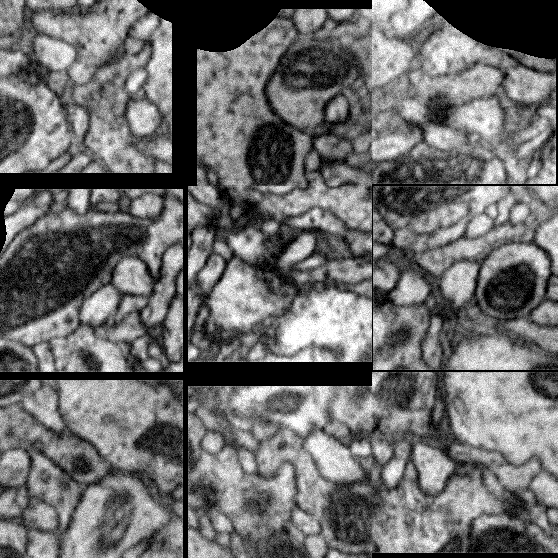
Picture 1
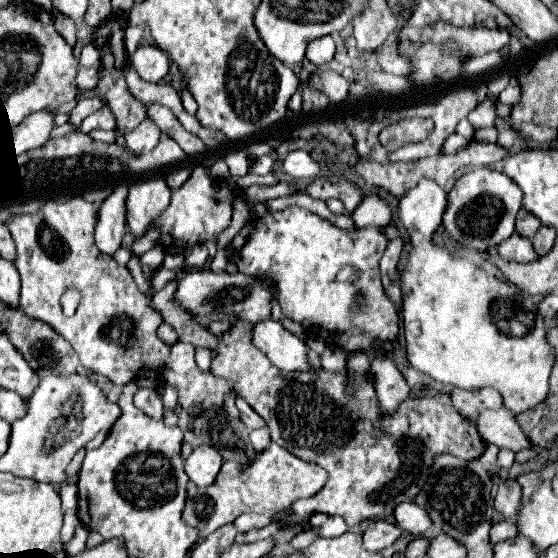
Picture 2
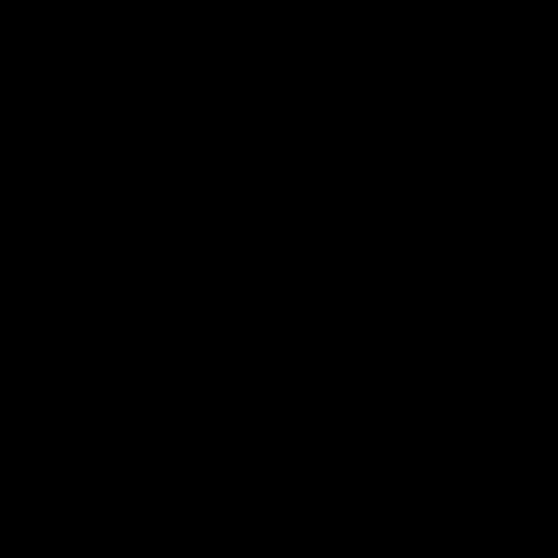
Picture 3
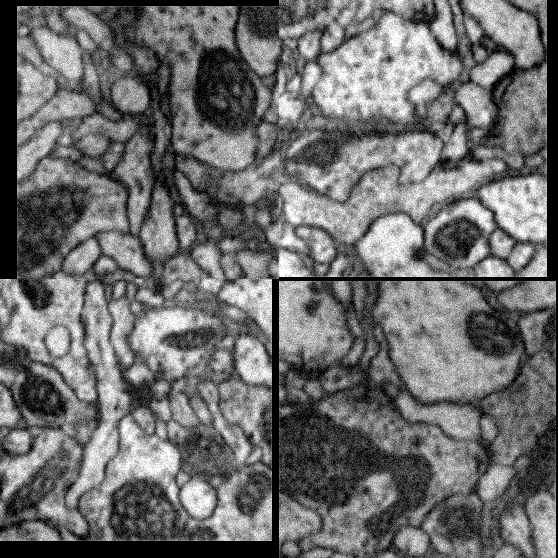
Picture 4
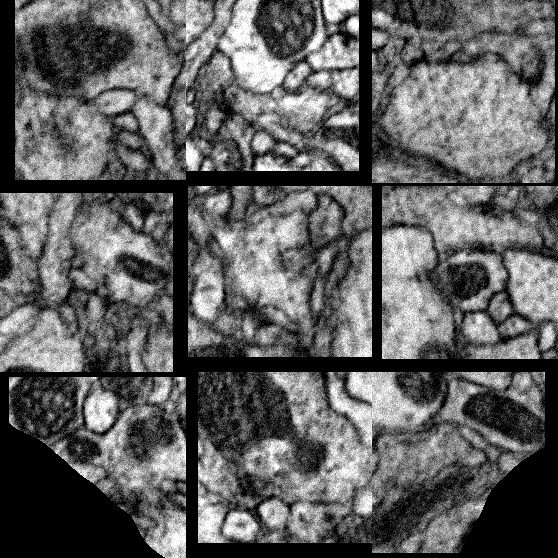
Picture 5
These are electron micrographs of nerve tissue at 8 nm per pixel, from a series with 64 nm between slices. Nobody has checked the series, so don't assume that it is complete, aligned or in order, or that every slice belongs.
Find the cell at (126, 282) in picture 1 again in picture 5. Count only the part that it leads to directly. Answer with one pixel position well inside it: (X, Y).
(155, 125)

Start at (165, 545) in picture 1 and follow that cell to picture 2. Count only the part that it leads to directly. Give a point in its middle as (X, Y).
(134, 486)

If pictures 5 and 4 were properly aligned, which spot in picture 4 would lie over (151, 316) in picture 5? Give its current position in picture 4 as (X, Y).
(214, 377)

